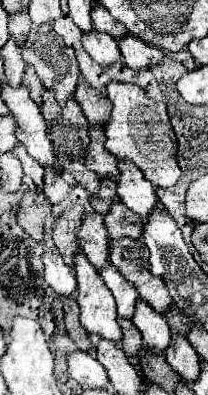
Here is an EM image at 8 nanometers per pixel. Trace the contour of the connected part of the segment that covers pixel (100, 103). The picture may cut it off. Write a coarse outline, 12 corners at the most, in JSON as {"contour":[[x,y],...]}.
{"contour":[[79,79],[75,99],[89,123],[105,123],[111,101]]}

